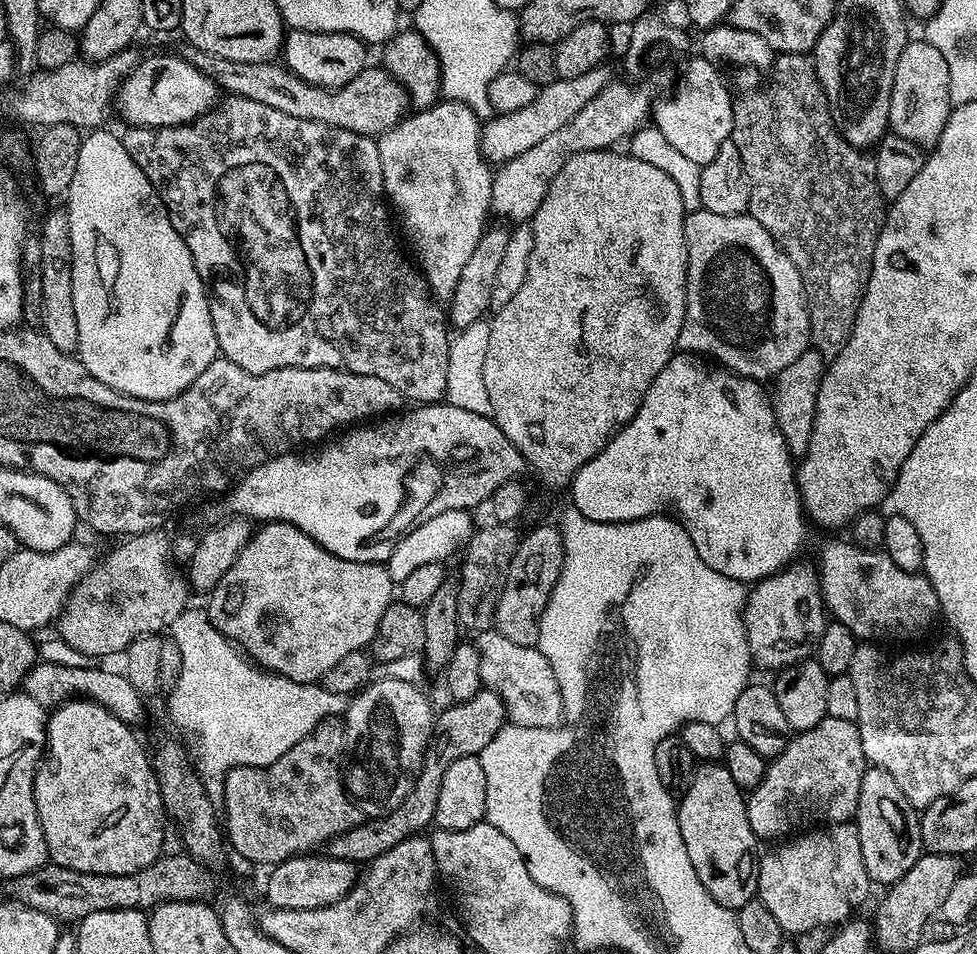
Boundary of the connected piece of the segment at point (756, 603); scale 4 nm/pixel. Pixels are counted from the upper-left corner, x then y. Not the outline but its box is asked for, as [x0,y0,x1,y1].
[744,562,826,670]

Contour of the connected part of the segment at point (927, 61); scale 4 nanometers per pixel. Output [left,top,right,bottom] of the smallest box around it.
[888,39,953,150]

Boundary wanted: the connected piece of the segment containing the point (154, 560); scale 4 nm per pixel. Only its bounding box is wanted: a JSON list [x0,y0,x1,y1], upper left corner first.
[58,530,190,656]

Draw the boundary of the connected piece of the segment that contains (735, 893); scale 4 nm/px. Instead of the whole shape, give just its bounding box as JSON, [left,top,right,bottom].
[676,762,758,910]

